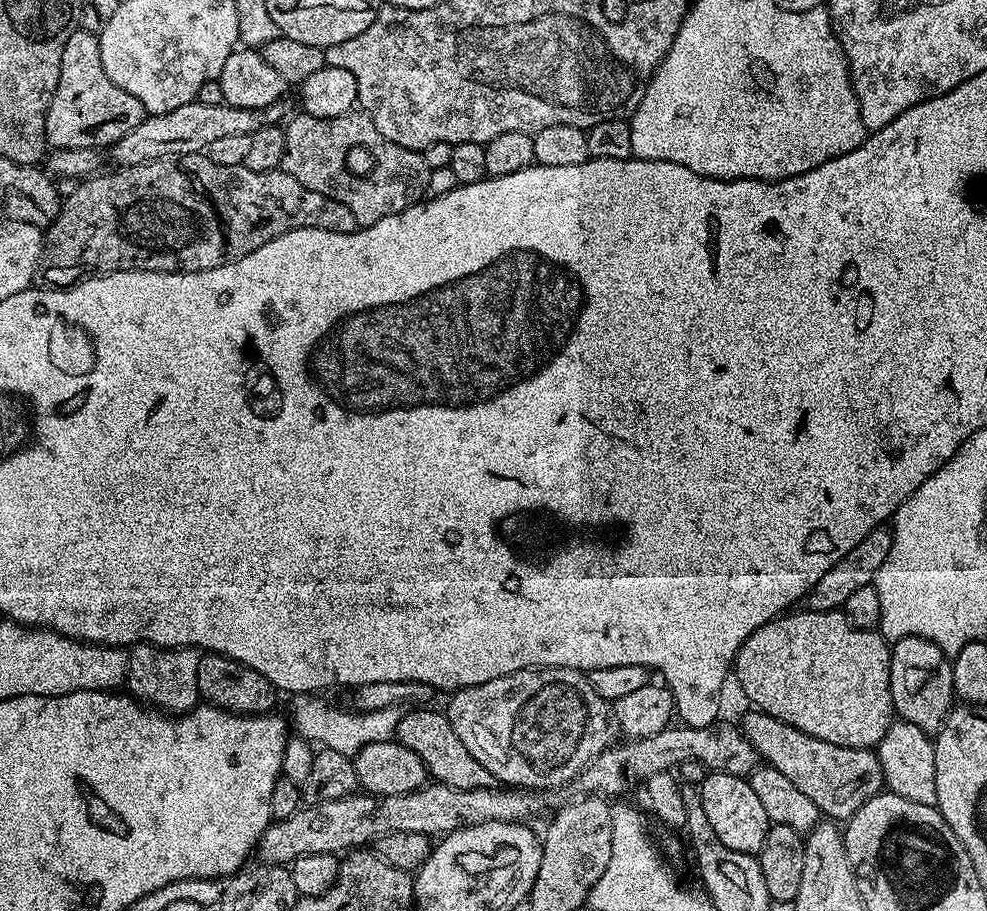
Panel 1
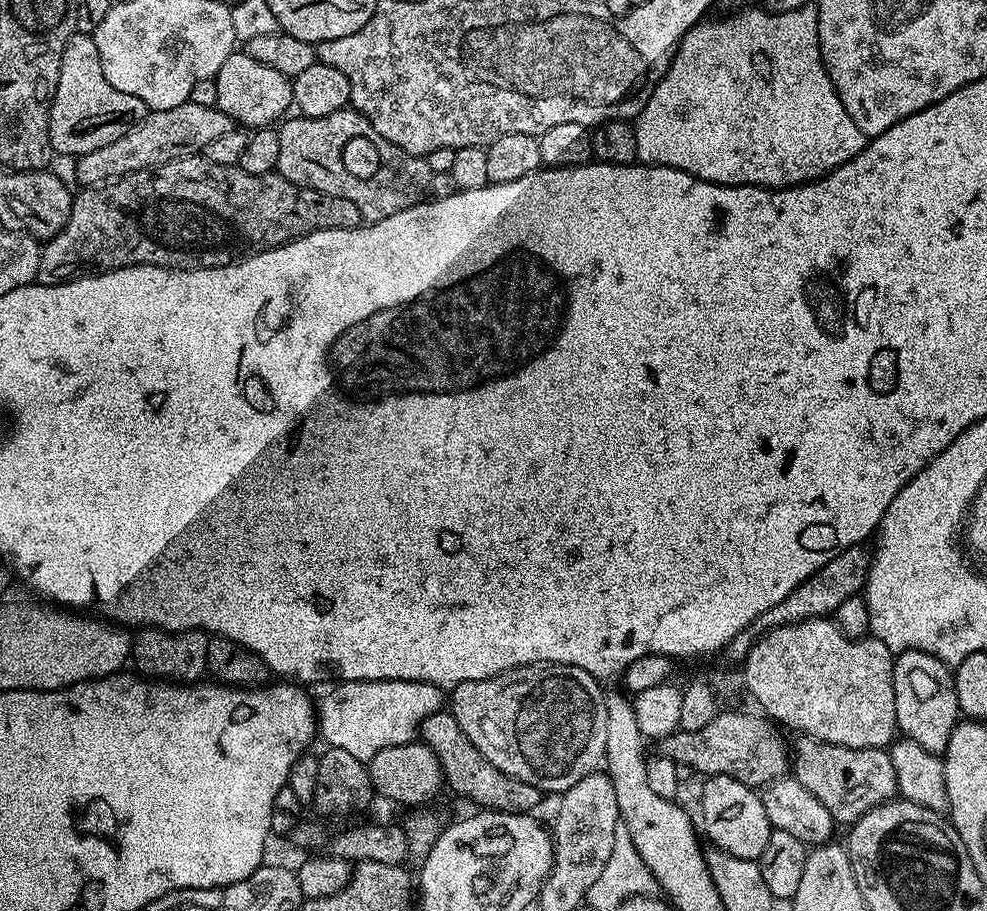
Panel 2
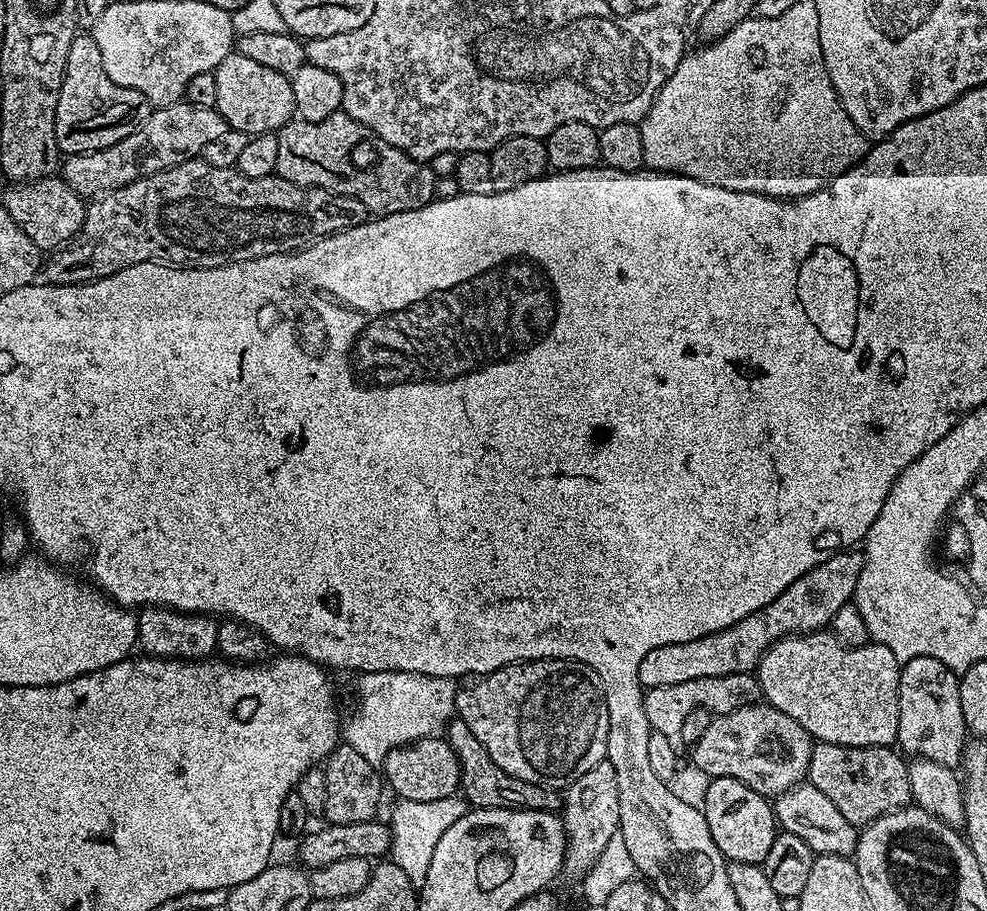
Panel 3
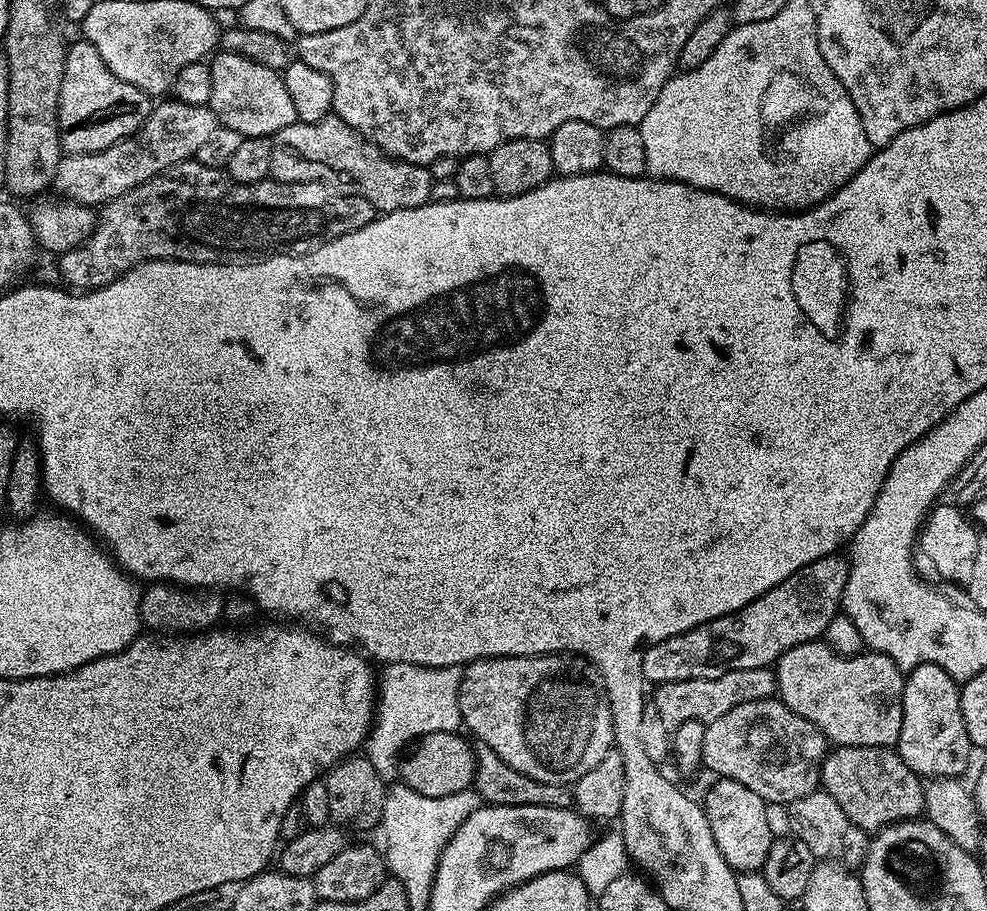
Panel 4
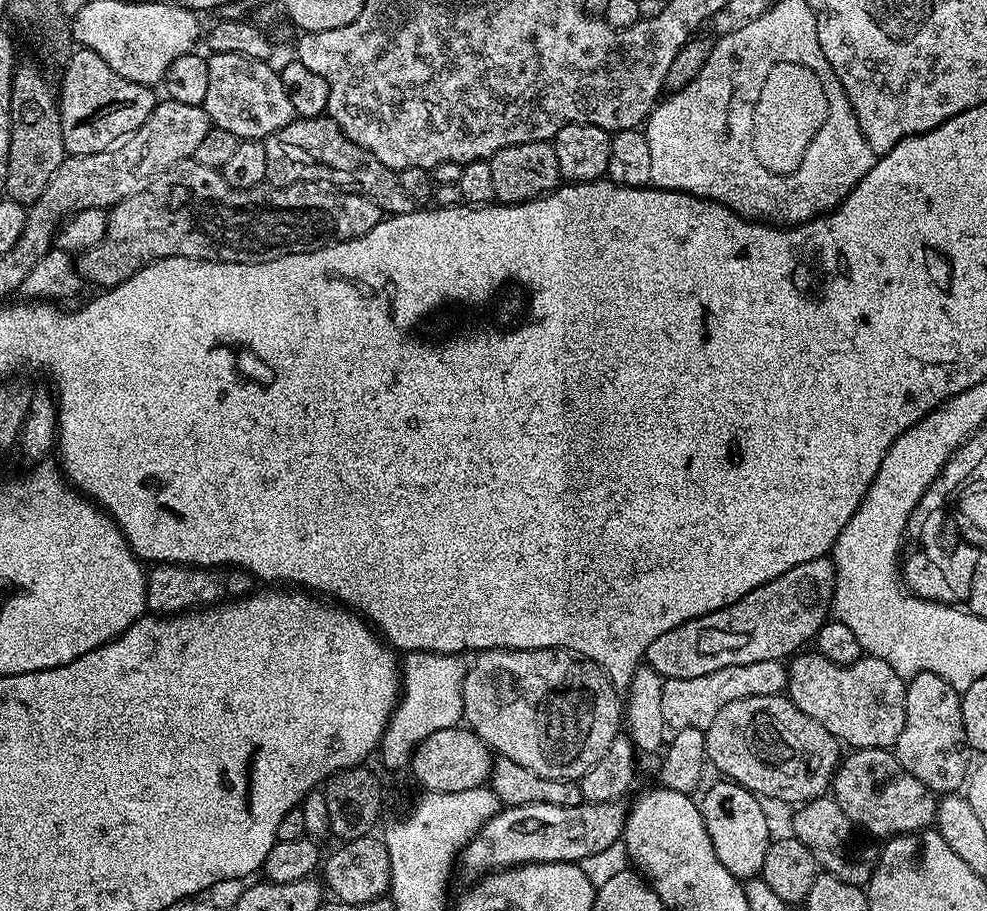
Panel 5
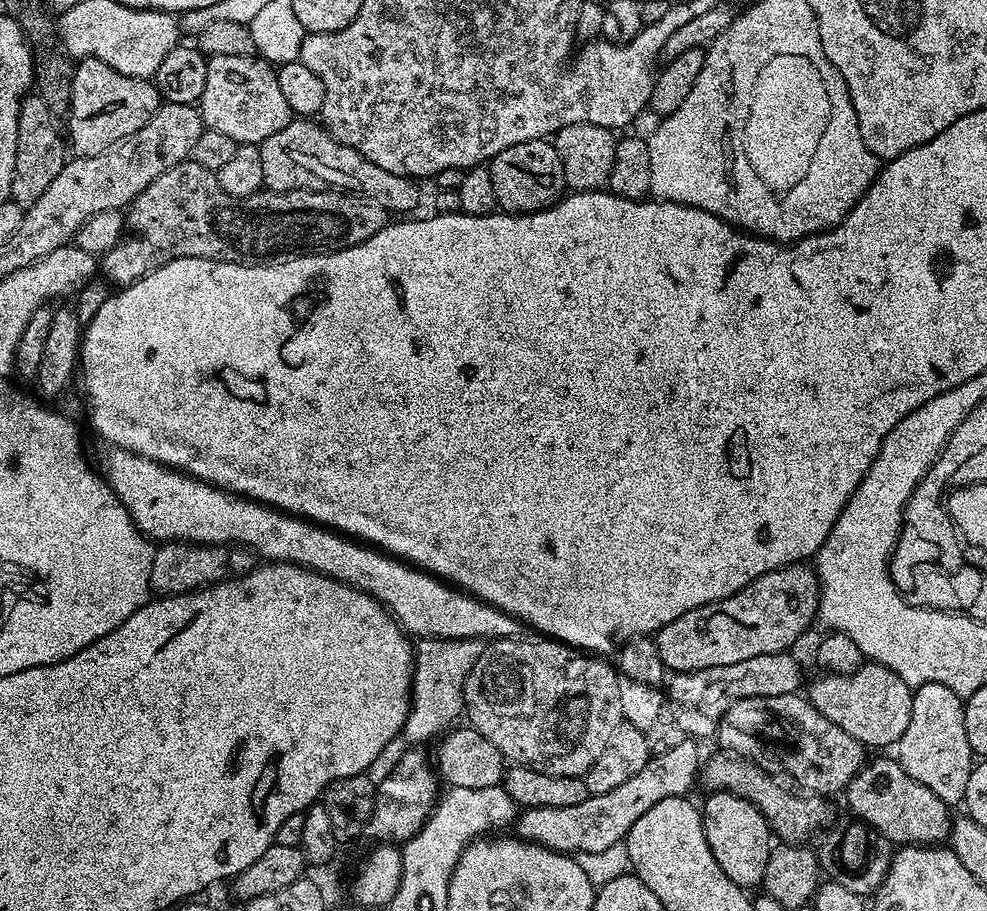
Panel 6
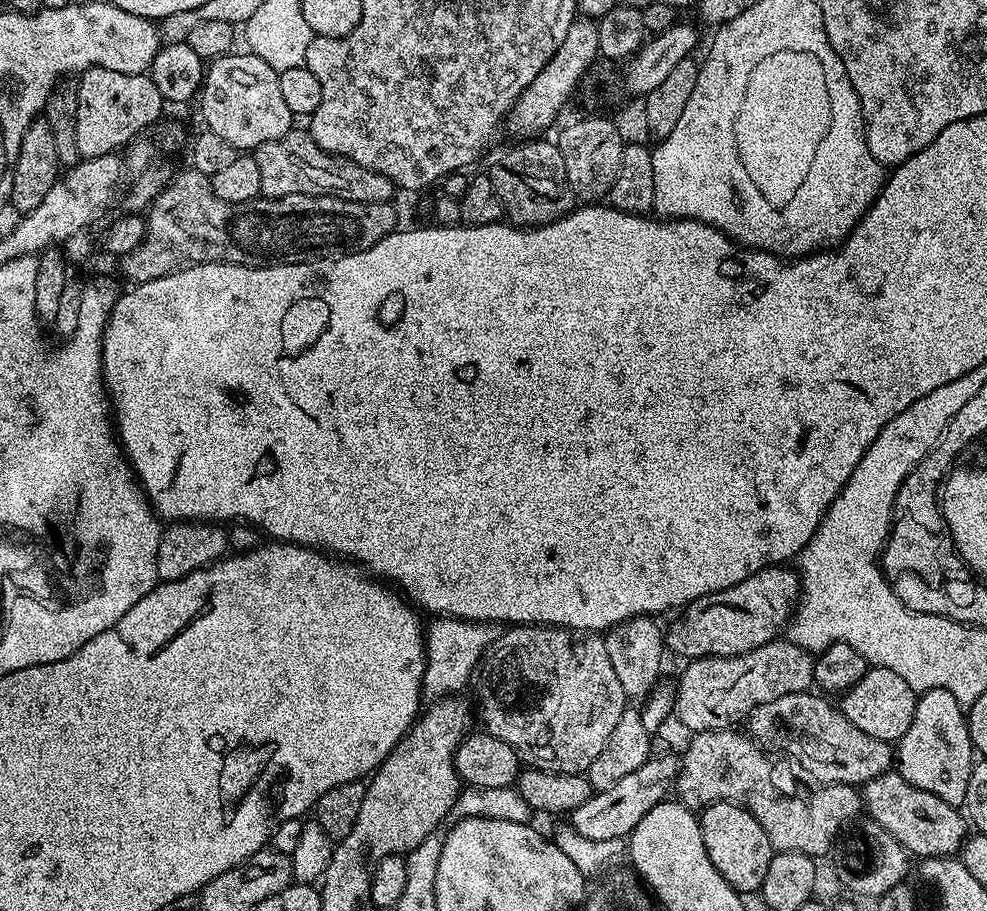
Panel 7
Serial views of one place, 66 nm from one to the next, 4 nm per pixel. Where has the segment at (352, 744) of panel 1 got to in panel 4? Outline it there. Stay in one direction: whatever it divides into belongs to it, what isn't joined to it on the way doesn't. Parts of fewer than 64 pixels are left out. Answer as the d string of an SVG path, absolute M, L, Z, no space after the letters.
M385 663L383 668L384 673L381 671L378 676L378 699L372 731L366 741L366 755L380 777L392 782L398 776L398 757L409 745L426 734L454 732L461 727L460 683L464 674L459 667Z

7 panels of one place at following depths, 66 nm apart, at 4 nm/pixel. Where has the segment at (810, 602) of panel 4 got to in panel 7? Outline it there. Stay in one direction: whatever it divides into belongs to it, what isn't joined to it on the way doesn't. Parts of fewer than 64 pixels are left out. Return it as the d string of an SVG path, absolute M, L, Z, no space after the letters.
M788 566L759 568L750 578L742 578L726 590L706 594L685 604L680 616L666 628L666 648L688 660L703 656L737 656L766 642L777 639L792 619L797 600L800 599L800 578Z

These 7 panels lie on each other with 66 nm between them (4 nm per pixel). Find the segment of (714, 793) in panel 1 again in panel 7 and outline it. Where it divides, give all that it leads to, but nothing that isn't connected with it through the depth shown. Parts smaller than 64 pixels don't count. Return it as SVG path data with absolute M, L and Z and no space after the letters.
M723 800L712 804L699 813L702 842L706 842L706 854L710 862L714 862L714 870L730 882L735 892L741 894L759 893L762 882L766 878L766 866L770 866L774 849L770 838L766 838L766 830L758 826L758 818L750 814L742 806Z

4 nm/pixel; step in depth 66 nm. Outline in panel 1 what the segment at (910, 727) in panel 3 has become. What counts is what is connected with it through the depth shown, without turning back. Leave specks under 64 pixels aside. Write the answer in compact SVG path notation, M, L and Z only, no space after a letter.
M907 636L891 645L890 686L892 706L901 720L918 726L918 730L935 734L954 707L952 661L934 642L917 636Z

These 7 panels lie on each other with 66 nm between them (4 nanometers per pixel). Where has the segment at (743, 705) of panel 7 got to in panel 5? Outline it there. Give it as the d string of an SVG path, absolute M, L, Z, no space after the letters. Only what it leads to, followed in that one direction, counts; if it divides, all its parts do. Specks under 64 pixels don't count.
M784 660L750 662L747 666L726 666L726 670L714 670L714 674L702 674L702 678L674 678L665 680L662 686L662 718L669 729L686 727L708 729L710 722L718 718L718 710L738 698L779 696L788 687L788 669Z

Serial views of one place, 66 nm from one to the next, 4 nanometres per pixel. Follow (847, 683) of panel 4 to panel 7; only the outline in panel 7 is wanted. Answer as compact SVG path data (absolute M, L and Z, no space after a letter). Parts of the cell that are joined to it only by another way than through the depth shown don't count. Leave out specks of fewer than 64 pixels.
M869 667L867 674L858 678L858 682L854 682L854 686L850 686L850 690L839 697L838 707L843 716L854 722L858 730L862 730L862 734L899 742L906 730L910 730L910 722L914 722L917 695L917 689L906 686L902 674L885 668Z

